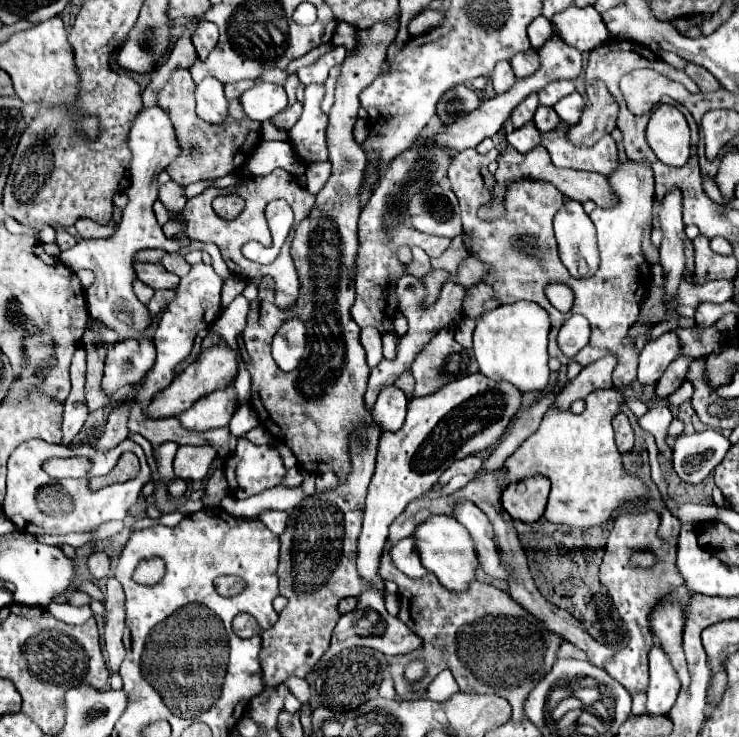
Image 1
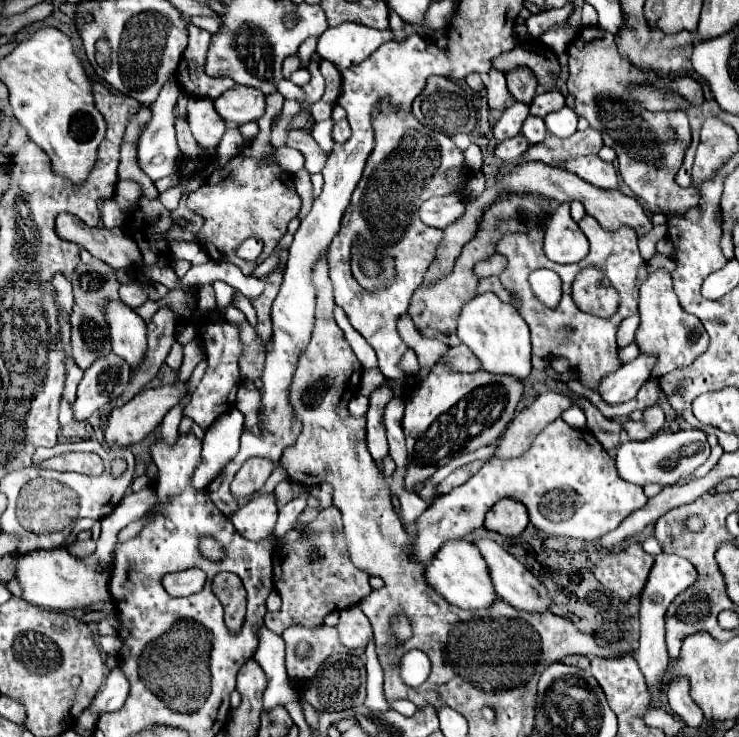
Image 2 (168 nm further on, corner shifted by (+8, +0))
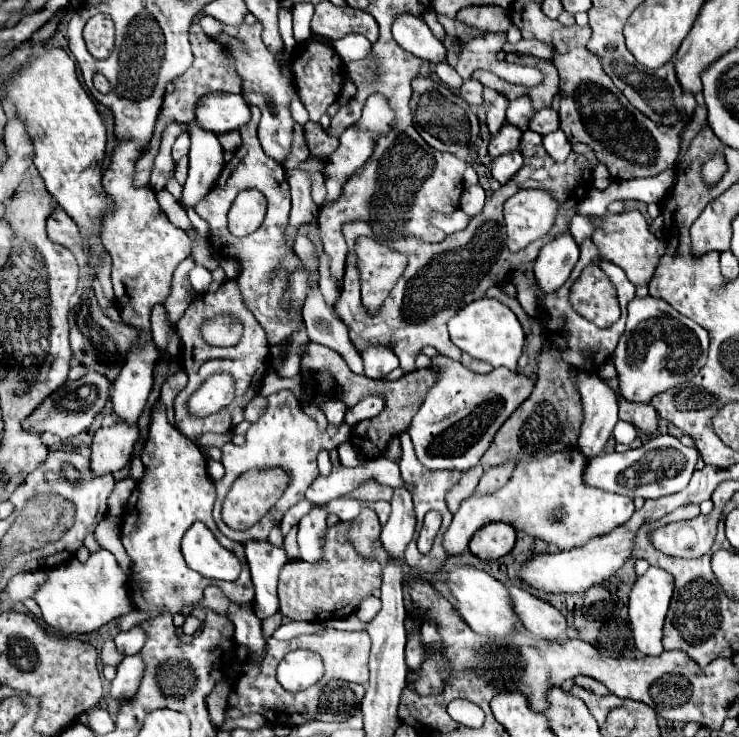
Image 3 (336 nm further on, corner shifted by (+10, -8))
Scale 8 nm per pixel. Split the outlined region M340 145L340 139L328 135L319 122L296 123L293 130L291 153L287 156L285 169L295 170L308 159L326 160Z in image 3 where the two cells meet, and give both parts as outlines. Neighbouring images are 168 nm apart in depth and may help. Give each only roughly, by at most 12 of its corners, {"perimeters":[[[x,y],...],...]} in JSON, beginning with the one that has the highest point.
{"perimeters":[[[319,122],[304,124],[311,159],[326,160],[340,139]],[[296,123],[285,169],[300,168],[311,156],[304,124]]]}

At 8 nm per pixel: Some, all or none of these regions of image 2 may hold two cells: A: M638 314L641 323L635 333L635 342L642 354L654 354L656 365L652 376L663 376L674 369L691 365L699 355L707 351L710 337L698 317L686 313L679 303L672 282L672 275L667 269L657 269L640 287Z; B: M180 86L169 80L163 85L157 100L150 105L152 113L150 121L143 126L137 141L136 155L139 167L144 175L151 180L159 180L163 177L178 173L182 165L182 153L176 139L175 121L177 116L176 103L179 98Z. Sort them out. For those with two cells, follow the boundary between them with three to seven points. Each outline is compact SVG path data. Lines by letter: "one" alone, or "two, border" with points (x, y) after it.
A: one
B: one

